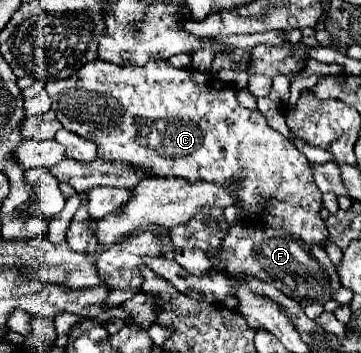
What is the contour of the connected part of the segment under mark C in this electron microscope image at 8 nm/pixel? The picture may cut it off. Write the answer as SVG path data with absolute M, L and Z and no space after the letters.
M94 60L94 62L84 64L84 68L80 68L76 74L72 74L68 80L46 82L46 92L52 100L52 110L56 112L60 124L74 134L92 140L98 146L98 158L128 160L128 164L144 164L144 168L152 168L152 172L156 172L156 178L158 176L180 176L180 178L188 180L190 184L192 184L192 180L208 180L212 184L238 184L238 194L236 196L240 196L240 200L236 202L236 208L240 210L240 214L246 214L246 206L242 202L246 196L264 196L262 212L266 212L266 222L270 222L272 228L284 228L286 232L296 234L298 238L302 238L306 244L322 244L328 238L328 230L324 226L324 220L320 218L322 194L312 180L312 168L310 168L310 162L306 160L306 156L300 154L296 150L296 146L286 136L276 132L258 110L242 108L236 100L236 90L230 88L226 82L214 78L212 74L174 68L168 60L154 60L154 62L148 62L146 66L120 66L120 64L108 64L106 60Z

